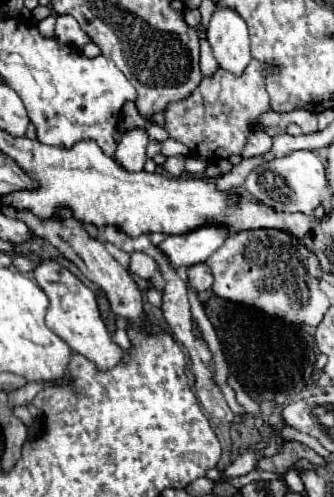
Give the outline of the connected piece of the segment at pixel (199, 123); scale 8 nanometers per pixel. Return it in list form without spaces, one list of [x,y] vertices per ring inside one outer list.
[[[252,61],[244,75],[232,75],[224,69],[218,69],[214,77],[204,77],[198,89],[184,101],[168,105],[164,111],[166,125],[164,129],[172,139],[182,141],[192,155],[198,155],[210,163],[216,159],[228,159],[230,155],[240,155],[250,135],[254,119],[270,111],[270,99],[264,85],[264,73],[270,67],[260,61]]]

